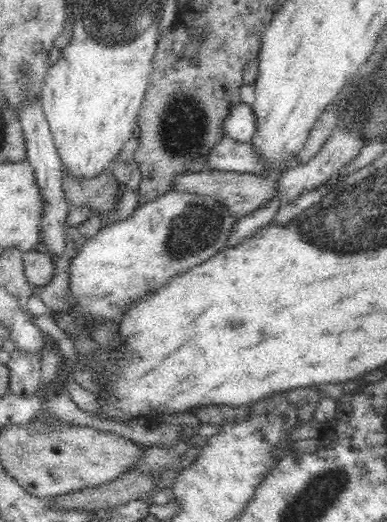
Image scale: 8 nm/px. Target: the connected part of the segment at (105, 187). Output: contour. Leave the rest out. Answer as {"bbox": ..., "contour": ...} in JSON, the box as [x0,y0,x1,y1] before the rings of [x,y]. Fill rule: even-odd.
{"bbox":[64,170,123,220],"contour":[[[104,170],[100,176],[92,180],[89,178],[74,180],[64,171],[64,194],[70,210],[86,206],[90,212],[101,216],[104,220],[106,214],[118,210],[118,202],[123,192],[109,170]]]}

